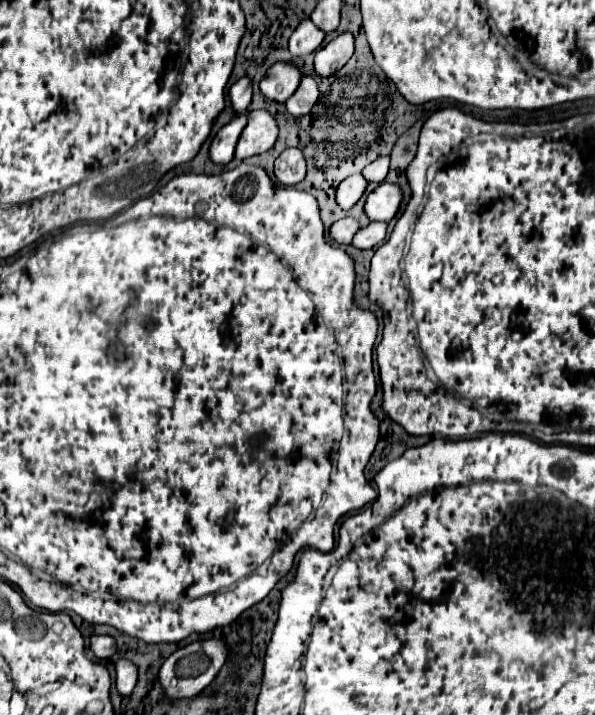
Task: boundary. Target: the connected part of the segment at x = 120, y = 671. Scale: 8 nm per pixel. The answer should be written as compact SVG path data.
M118 659L116 661L116 689L120 695L130 695L134 685L138 681L136 665L130 659Z

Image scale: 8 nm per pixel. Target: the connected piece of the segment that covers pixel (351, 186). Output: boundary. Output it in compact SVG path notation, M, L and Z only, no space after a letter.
M352 175L352 177L344 179L336 191L336 203L344 211L348 211L350 207L354 207L358 203L358 199L364 195L366 187L368 187L368 181L362 175Z

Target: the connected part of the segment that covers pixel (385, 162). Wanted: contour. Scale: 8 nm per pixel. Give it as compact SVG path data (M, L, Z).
M386 155L386 157L380 157L380 159L372 161L370 165L366 165L364 171L362 171L362 175L370 183L382 183L386 179L386 175L388 175L388 169L390 169L390 157Z

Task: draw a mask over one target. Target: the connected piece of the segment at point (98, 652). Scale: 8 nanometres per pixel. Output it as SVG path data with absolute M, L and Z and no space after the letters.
M92 635L90 649L98 659L110 659L116 653L116 641L110 635Z

